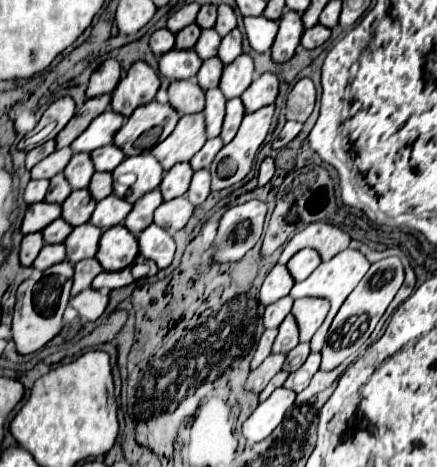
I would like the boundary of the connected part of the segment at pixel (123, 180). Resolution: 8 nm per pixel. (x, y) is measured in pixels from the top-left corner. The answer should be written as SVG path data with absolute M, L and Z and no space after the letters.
M141 153L135 157L127 157L111 171L111 175L113 195L121 197L123 201L135 203L143 193L155 189L161 183L163 169L149 153Z

